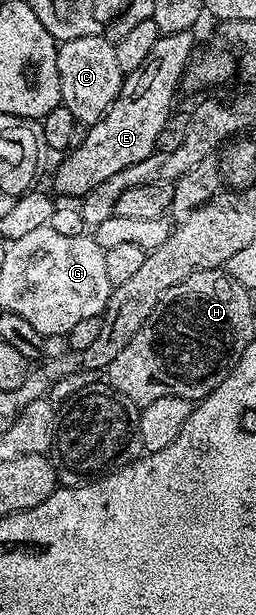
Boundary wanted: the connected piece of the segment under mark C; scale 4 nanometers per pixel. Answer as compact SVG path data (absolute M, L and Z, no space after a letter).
M106 34L94 35L93 37L73 37L62 40L58 44L57 53L57 73L59 74L59 98L62 106L73 113L76 123L86 123L88 125L101 121L111 110L113 101L119 96L120 89L123 88L125 72L121 65L117 65L117 53L115 44L108 41Z

